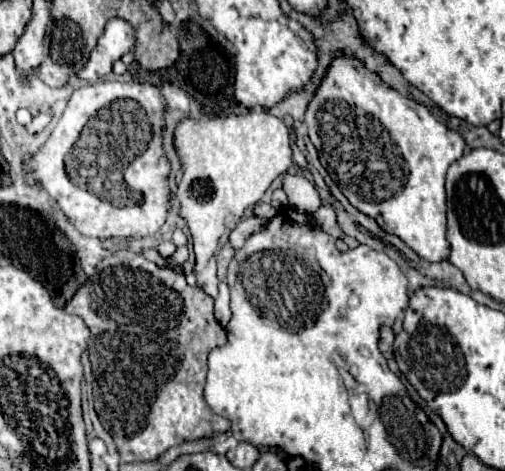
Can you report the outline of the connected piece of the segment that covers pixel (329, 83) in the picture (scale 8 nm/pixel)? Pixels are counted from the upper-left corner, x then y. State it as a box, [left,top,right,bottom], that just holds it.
[305,55,467,261]

